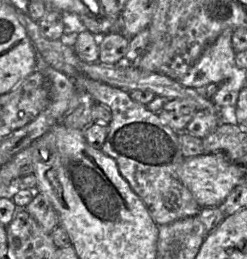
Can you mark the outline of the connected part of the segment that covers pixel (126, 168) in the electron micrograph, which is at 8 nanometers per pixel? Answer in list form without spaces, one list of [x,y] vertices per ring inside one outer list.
[[[84,73],[72,79],[80,94],[87,94],[95,102],[110,109],[111,121],[101,150],[116,160],[121,175],[143,200],[154,222],[160,226],[197,216],[202,208],[178,178],[178,169],[186,159],[179,134],[164,124],[157,113],[134,101],[130,91],[93,80]]]

